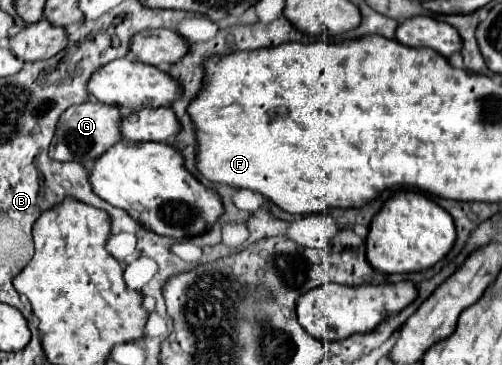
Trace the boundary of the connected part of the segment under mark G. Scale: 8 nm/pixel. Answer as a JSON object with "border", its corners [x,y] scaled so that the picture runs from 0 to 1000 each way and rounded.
{"border":[[[163,282],[143,288],[120,315],[120,353],[112,348],[100,430],[112,441],[151,441],[167,458],[195,436],[207,414],[215,414],[231,386],[239,386],[239,304],[235,293],[207,288],[207,282]]]}

